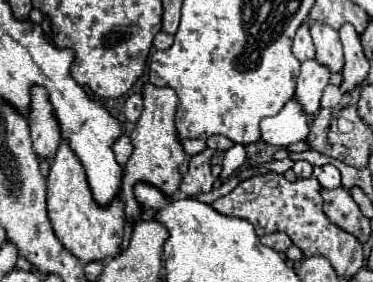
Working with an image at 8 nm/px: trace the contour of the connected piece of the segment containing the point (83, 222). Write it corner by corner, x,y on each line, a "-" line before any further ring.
68,142
60,144
48,174
48,218
62,246
72,252
82,264
94,260
102,262
120,254
124,234
124,204
120,198
112,200
112,204
106,208
100,208
94,202
84,168
76,154
70,150

